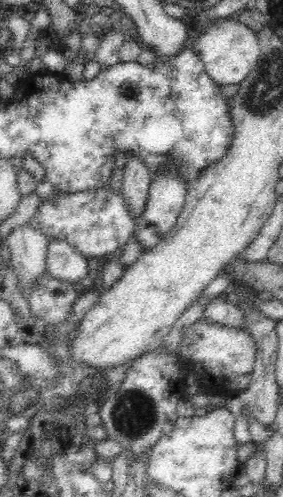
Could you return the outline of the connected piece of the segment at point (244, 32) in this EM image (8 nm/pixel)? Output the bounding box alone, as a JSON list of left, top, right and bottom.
[192,18,261,88]

